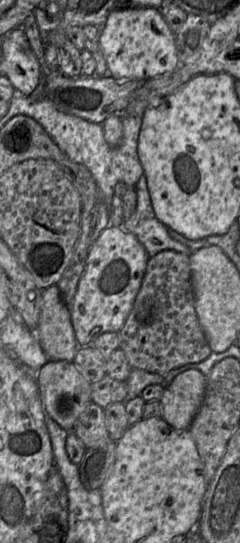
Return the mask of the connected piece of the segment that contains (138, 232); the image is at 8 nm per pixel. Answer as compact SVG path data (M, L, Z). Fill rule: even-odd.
M144 174L138 180L135 190L137 192L136 211L132 217L123 221L121 227L138 239L149 258L163 250L173 250L190 256L193 253L192 250L173 239L168 234L167 227L156 217Z

